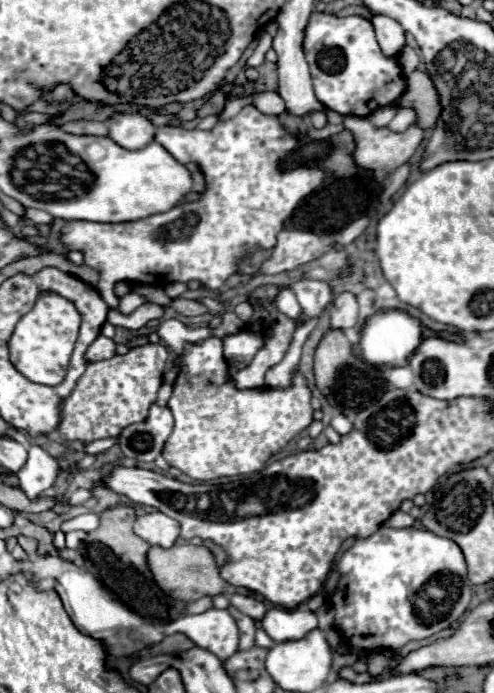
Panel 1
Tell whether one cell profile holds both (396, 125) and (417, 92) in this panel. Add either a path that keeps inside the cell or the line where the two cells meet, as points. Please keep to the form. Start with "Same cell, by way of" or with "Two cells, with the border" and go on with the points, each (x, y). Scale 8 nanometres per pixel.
Two cells, with the border (397, 107), (410, 107), (413, 111), (415, 111), (415, 115), (418, 115), (418, 121), (416, 123)

